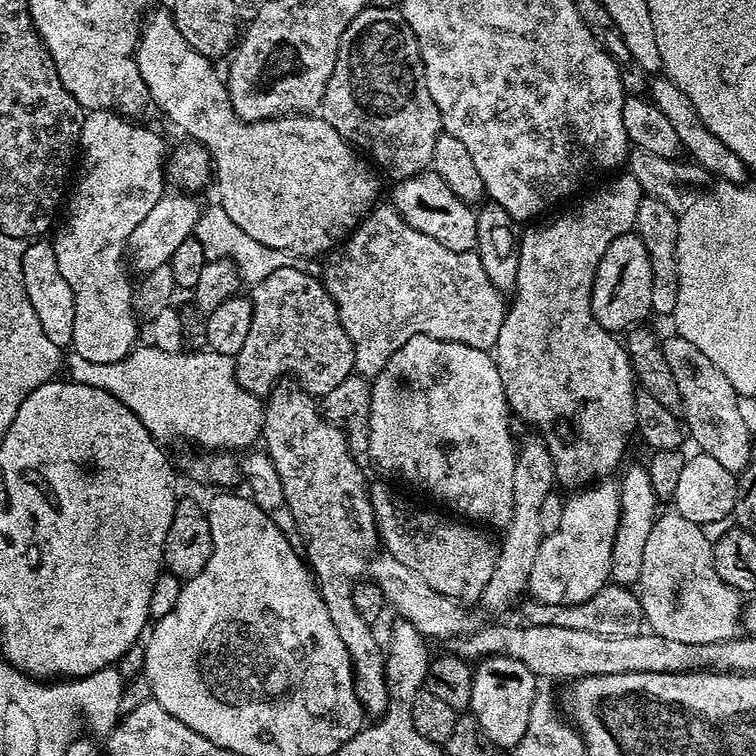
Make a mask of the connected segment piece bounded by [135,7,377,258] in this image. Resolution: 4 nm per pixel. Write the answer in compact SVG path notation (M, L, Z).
M167 7L158 8L149 11L142 20L140 39L136 41L135 58L138 62L138 70L142 74L142 82L146 82L148 87L149 101L155 107L157 104L186 135L190 136L188 138L195 141L197 145L203 145L211 156L211 167L214 169L214 187L216 186L217 190L220 191L219 207L224 208L226 214L230 214L230 222L234 222L234 226L238 226L240 230L246 230L246 234L250 234L250 238L254 238L256 242L262 242L262 246L270 246L274 250L293 252L298 258L316 256L319 252L324 252L323 254L331 253L333 249L343 244L351 236L352 229L360 225L360 221L372 211L377 203L376 184L372 181L373 169L361 159L357 149L353 148L348 141L343 140L338 134L338 130L334 130L334 126L327 124L319 115L293 114L290 116L275 116L273 120L240 120L236 111L232 109L232 103L228 97L227 83L222 79L221 73L219 76L212 69L213 61L202 53L193 50L186 42L186 38L182 38L182 34L178 34L178 26Z

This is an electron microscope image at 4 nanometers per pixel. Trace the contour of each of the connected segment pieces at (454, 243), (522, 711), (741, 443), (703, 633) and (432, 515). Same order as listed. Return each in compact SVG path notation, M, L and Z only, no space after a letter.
M425 170L416 176L408 176L399 181L392 192L390 203L407 224L414 226L422 234L434 238L434 242L442 242L446 250L470 252L476 247L476 212L473 205L460 200L442 178L431 170Z
M491 656L477 663L472 677L472 707L476 721L494 738L497 749L515 749L526 734L532 714L537 707L536 684L538 678L522 662L509 656Z
M678 334L671 335L664 336L662 343L667 365L678 384L682 420L691 439L692 436L696 439L696 448L701 453L714 458L726 470L735 474L743 472L754 455L754 448L750 442L750 433L742 422L741 411L738 410L740 396L734 386L726 382L726 374L722 374L722 370L718 370L718 366L714 366L714 362L710 362L710 358L706 358L706 354L698 350L698 346L693 346Z
M677 514L671 516L661 515L657 519L656 524L650 530L650 538L646 538L646 554L643 562L643 574L638 583L639 600L644 610L643 619L649 624L651 631L662 638L670 638L670 642L692 642L694 644L705 644L706 642L714 642L715 644L727 644L735 641L739 632L742 632L742 596L741 593L734 591L730 586L726 586L726 582L722 582L722 578L718 578L718 574L714 570L714 562L712 561L713 541L704 537L705 529L699 524L687 521L686 518Z
M373 483L370 488L374 514L376 515L376 528L380 531L380 539L386 552L392 555L403 565L416 570L440 595L448 596L457 602L464 600L479 601L484 595L486 586L496 569L496 557L498 555L497 545L479 527L459 519L447 520L428 508L419 508L400 496L395 496L384 484Z

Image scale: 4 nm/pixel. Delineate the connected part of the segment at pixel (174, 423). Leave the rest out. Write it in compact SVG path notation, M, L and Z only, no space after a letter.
M137 346L126 359L118 362L86 362L86 358L82 358L82 354L77 352L72 352L69 357L66 360L66 372L68 368L67 375L75 383L106 390L111 396L121 400L153 434L161 437L181 436L184 440L201 444L206 448L204 450L248 450L253 447L251 444L255 440L257 443L261 439L264 430L264 404L261 397L250 394L236 381L235 359L226 354L211 350L166 353L155 346Z

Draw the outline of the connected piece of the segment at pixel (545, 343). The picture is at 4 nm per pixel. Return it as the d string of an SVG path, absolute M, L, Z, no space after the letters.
M623 175L609 186L608 192L582 201L565 216L541 228L532 228L519 237L516 301L513 304L511 301L507 309L494 349L498 378L502 378L509 409L537 428L533 429L546 442L550 458L554 458L557 481L571 490L580 490L611 477L608 475L619 466L628 448L628 439L636 432L638 383L628 349L621 341L619 344L616 341L619 339L605 330L592 313L592 287L598 262L602 262L602 254L606 254L614 238L635 229L638 206L646 195L638 178Z

